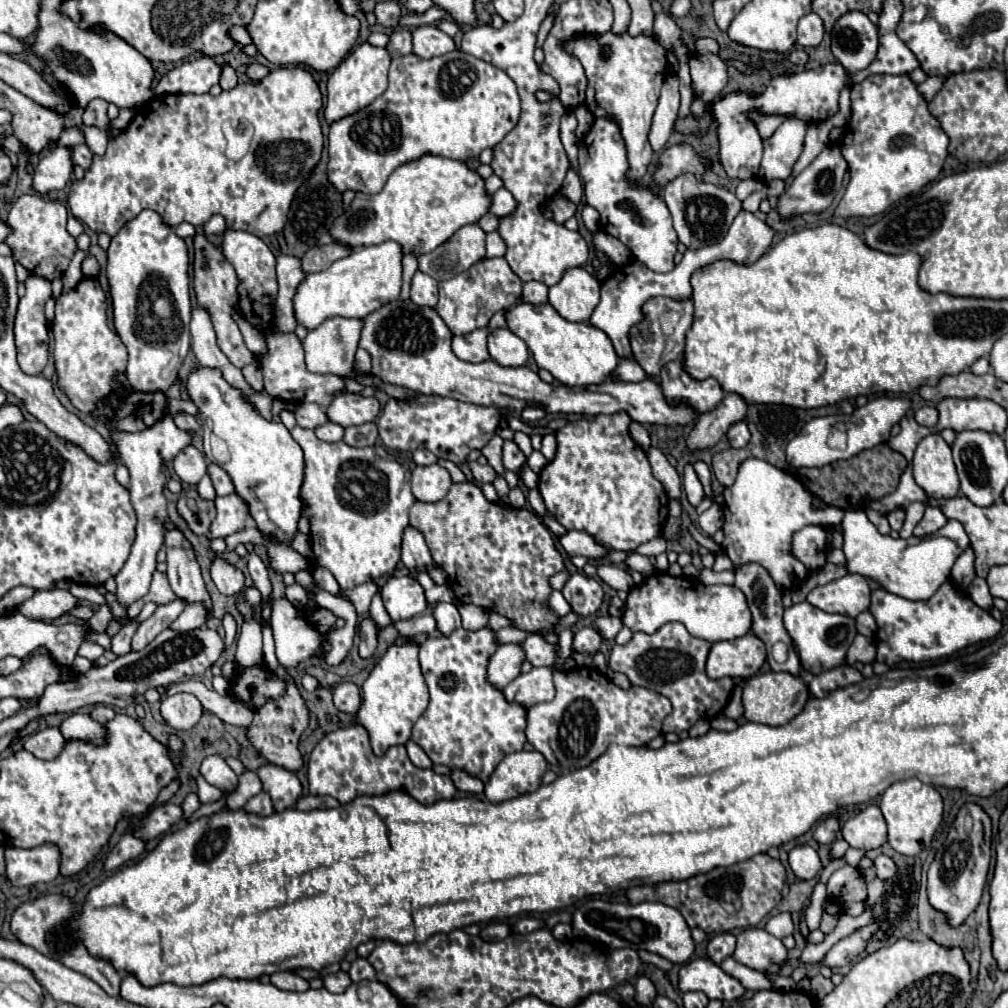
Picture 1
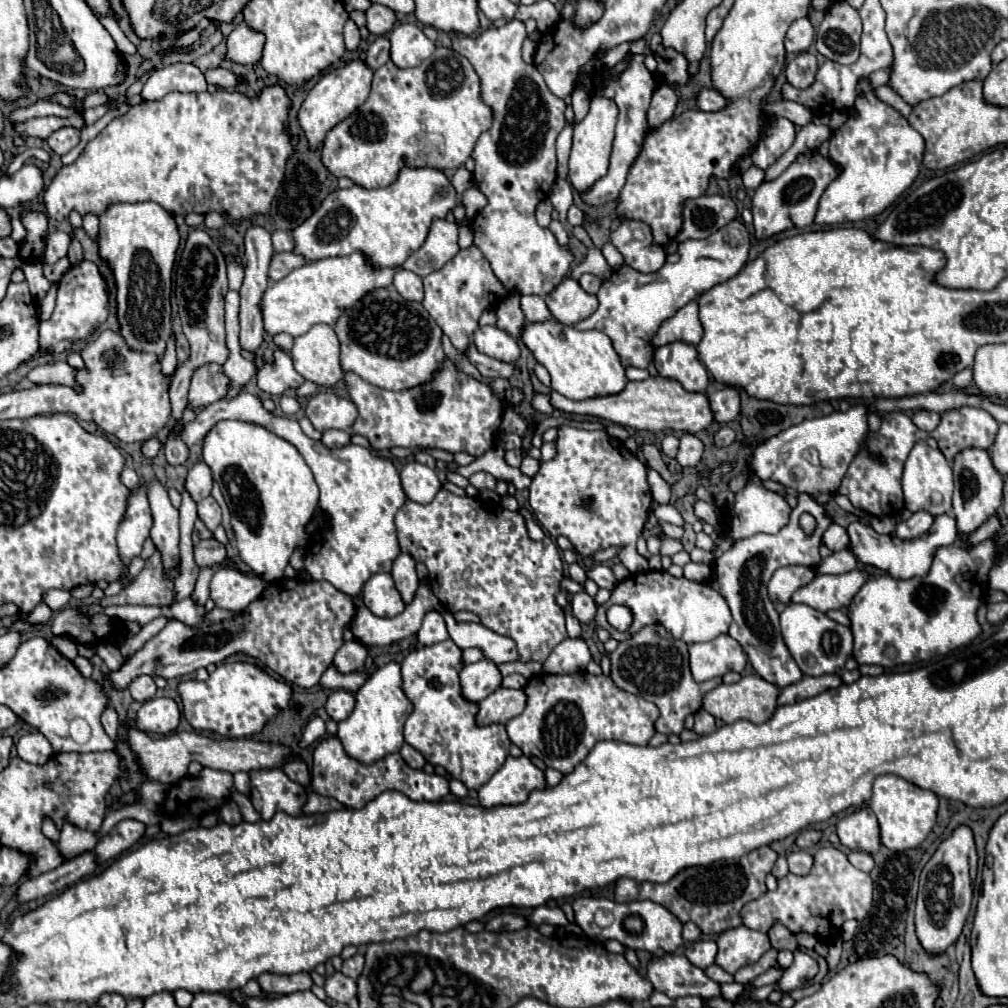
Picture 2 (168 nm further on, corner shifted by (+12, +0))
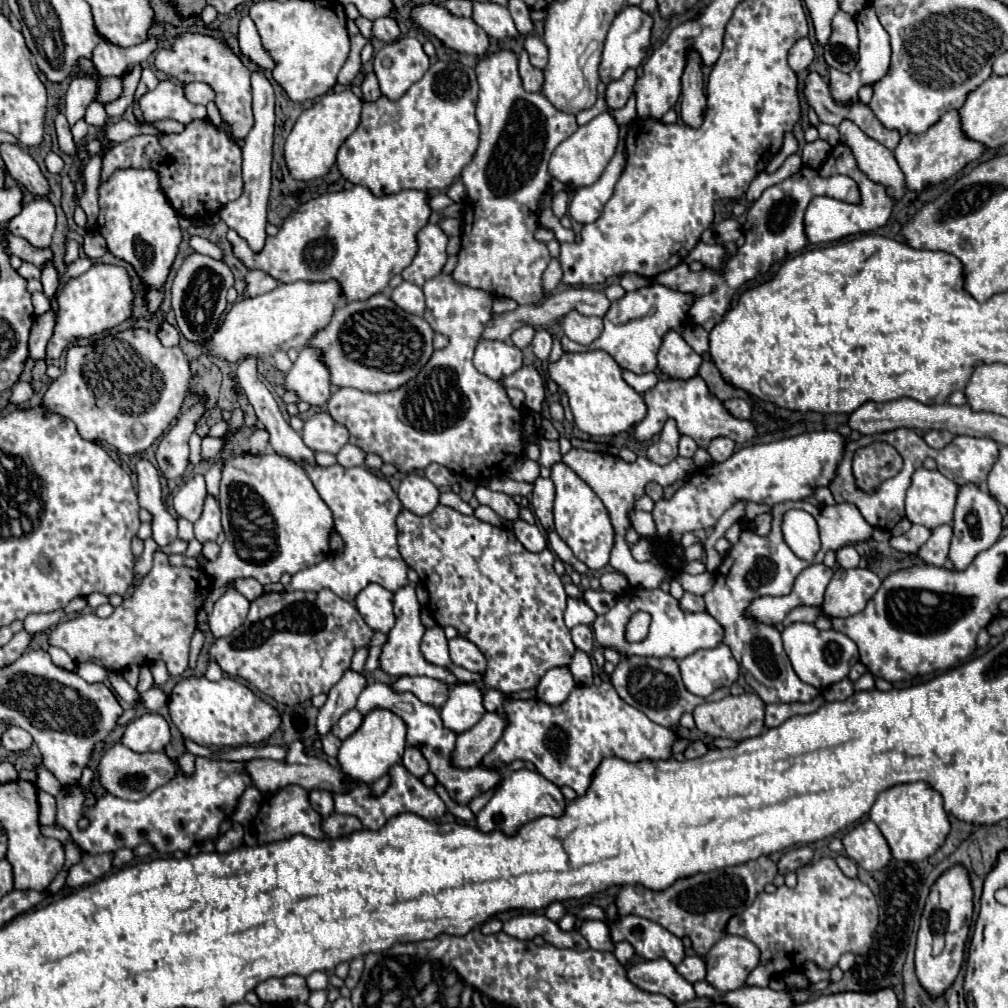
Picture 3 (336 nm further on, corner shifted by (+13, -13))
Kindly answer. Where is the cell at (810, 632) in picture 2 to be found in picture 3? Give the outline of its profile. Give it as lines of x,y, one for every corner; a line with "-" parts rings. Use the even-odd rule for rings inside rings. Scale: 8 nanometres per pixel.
796,622
796,624
790,624
788,628
784,628
782,640
784,640
784,650
792,662
798,678
806,684
816,686
818,690
824,690
830,684
846,678
850,668
858,662
858,646
854,644
854,640
850,640
846,634
836,632
836,630
820,632
814,624

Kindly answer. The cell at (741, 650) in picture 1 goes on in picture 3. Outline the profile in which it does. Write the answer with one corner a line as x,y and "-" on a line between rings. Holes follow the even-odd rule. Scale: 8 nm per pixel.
720,644
712,650
698,650
678,662
684,686
696,696
710,696
722,686
736,682
740,668
730,648

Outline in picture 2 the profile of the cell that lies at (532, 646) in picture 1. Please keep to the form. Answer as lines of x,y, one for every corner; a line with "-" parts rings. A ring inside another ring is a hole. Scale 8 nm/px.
449,611
443,617
447,623
449,637
461,649
479,647
479,649
483,649
485,657
497,665
519,661
519,651
517,651
517,645
513,643
513,639
499,635
477,623
459,623
459,621
455,621
453,613
449,613

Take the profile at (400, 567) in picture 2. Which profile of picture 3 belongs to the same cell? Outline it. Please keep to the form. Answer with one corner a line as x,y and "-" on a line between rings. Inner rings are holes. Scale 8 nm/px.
404,586
394,594
394,614
396,614
396,626
388,632
388,638
380,652
380,670
384,670
390,676
434,676
438,680
444,680
448,684
456,684
456,678
448,674
448,670
432,666
424,660
420,652
420,642
424,636
424,624
420,622
420,604
416,600
416,592
412,586

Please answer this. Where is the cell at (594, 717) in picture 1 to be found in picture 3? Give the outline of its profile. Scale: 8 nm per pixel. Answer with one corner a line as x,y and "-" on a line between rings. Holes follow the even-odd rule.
602,682
600,686
578,686
572,690
570,698
560,706
548,706
536,698
508,700
496,712
504,714
508,724
496,746
482,758
482,764
486,768
502,770
504,764
510,764
514,760
528,760
538,768
542,776
552,780
556,786
574,788
578,796
584,796
584,792
590,788
592,776
604,758
618,756
626,762
668,760
672,758
672,744
676,742
676,734
670,728
654,724
640,710
632,708
630,704
624,704
624,700
618,696
618,692
612,688
610,682

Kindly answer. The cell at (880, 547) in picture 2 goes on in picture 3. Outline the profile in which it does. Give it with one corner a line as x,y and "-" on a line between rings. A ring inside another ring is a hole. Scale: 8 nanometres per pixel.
944,524
940,528
932,530
932,536
928,542
920,548
918,556
932,566
946,566
948,564
948,548
952,540
952,526

